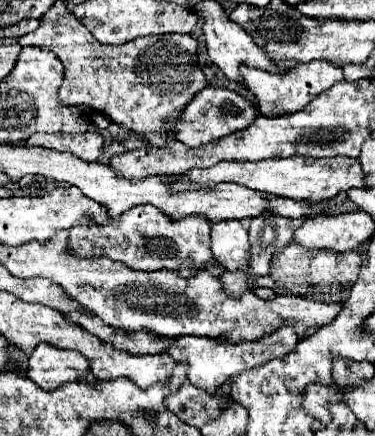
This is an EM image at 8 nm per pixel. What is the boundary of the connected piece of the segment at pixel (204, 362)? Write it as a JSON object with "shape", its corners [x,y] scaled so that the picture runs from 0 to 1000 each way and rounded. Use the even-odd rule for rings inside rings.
{"shape":[[[749,750],[744,759],[696,773],[691,782],[648,782],[637,791],[616,782],[584,782],[568,773],[467,773],[456,778],[456,791],[445,796],[445,810],[467,823],[499,837],[499,869],[531,892],[547,892],[552,901],[573,901],[579,888],[589,888],[605,869],[621,860],[659,851],[669,842],[691,842],[723,823],[755,823],[776,800],[792,791],[792,768],[781,750]],[[557,842],[557,846],[552,846]]]}

